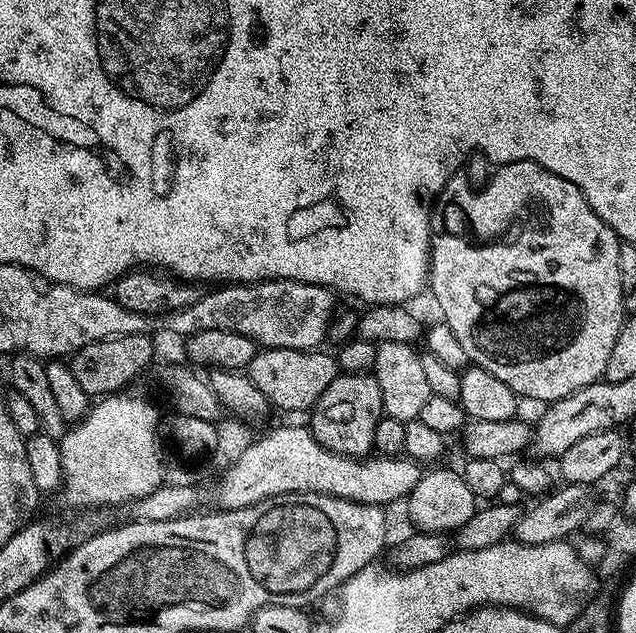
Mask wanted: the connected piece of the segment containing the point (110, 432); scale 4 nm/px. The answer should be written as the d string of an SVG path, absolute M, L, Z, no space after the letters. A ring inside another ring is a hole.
M112 394L109 396L105 396L99 399L96 399L94 403L92 403L91 409L87 411L86 416L83 417L82 420L72 423L70 427L68 427L67 431L64 432L62 440L59 441L59 453L61 454L61 466L63 467L63 487L61 489L61 497L63 496L63 500L68 504L71 508L77 508L73 510L95 510L91 508L115 508L118 504L124 504L124 506L130 506L135 503L135 501L140 500L141 498L145 498L145 494L153 494L153 490L157 490L164 483L165 477L163 477L163 464L159 461L159 448L155 445L155 432L157 436L157 429L161 424L161 416L158 416L155 413L155 408L150 404L147 400L142 400L139 396L127 396L128 394Z

